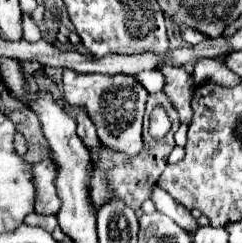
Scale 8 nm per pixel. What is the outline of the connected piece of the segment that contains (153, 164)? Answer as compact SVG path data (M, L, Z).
M159 91L157 95L149 95L149 101L147 101L147 113L145 113L145 129L143 129L143 139L145 139L145 147L139 155L123 155L123 153L117 153L113 149L105 149L101 147L99 153L91 155L93 157L93 163L95 163L95 171L93 171L93 185L91 185L91 201L95 207L101 207L111 195L117 195L119 199L123 199L127 205L131 205L133 209L139 209L141 203L145 199L149 199L151 195L151 187L155 185L155 181L159 179L159 175L163 173L165 165L167 165L167 157L169 153L173 151L175 147L175 141L173 141L173 127L171 131L163 137L163 139L153 139L149 135L149 115L153 111L153 107L169 107L169 99L163 91Z

